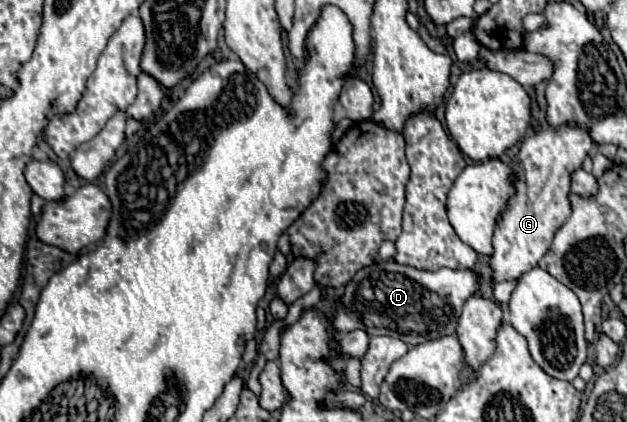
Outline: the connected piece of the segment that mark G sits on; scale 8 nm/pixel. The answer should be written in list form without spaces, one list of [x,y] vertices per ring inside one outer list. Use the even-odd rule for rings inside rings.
[[[544,123],[538,135],[524,139],[514,161],[514,169],[520,175],[518,195],[510,201],[508,211],[500,215],[494,233],[494,253],[490,257],[490,265],[496,283],[518,279],[528,273],[550,249],[554,233],[570,215],[570,173],[582,165],[582,159],[588,155],[592,145],[594,141],[590,133],[576,123],[562,123],[556,127]]]

